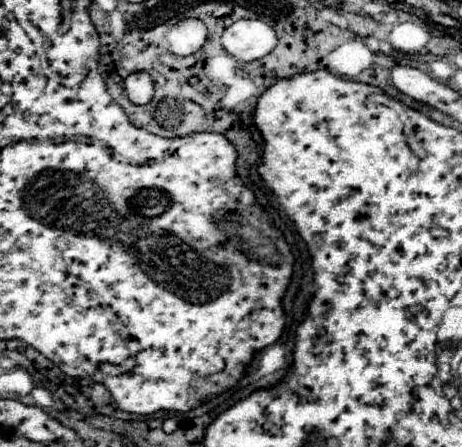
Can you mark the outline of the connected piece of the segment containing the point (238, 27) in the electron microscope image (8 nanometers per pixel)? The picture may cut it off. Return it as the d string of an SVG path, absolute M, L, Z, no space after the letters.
M237 20L223 32L223 48L241 62L253 62L269 54L277 36L263 20Z

